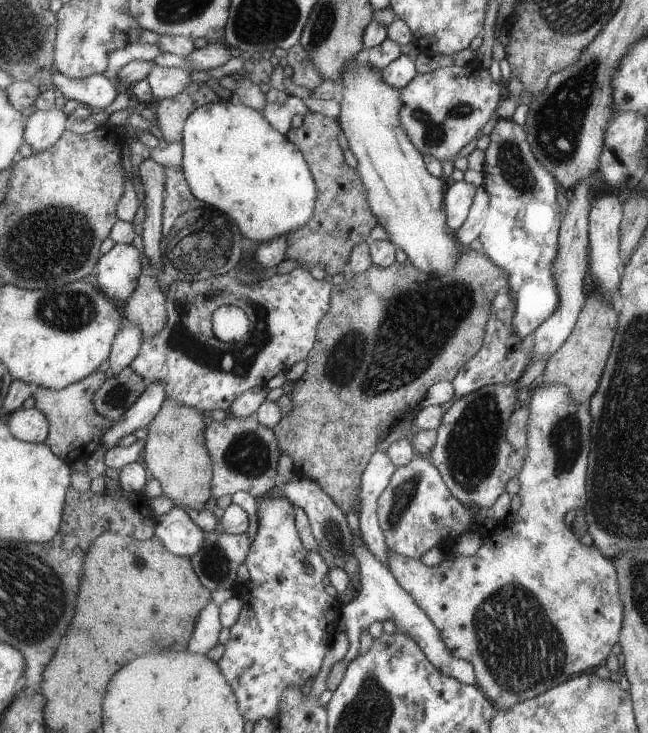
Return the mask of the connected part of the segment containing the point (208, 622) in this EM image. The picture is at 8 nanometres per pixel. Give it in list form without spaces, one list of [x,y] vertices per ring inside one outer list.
[[[210,600],[198,615],[194,631],[189,639],[187,652],[196,655],[205,655],[205,653],[217,644],[217,635],[219,629],[219,619],[217,618],[218,606]]]

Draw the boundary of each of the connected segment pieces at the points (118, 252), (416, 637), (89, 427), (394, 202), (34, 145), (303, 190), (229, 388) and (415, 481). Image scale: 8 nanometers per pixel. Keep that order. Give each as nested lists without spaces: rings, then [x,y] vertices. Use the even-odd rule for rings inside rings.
[[[115,243],[97,261],[95,276],[104,295],[120,303],[132,296],[138,282],[139,270],[139,252],[133,246]]]
[[[352,537],[352,555],[359,562],[359,584],[356,585],[354,599],[341,607],[341,622],[344,624],[344,633],[348,638],[348,649],[342,659],[350,661],[354,659],[359,648],[359,638],[362,630],[367,630],[373,622],[391,620],[397,631],[409,635],[424,655],[432,661],[432,665],[446,677],[453,677],[461,684],[475,684],[475,678],[471,672],[471,664],[465,659],[456,659],[448,654],[443,642],[444,638],[439,634],[436,626],[429,617],[416,605],[414,598],[403,590],[392,577],[389,569],[383,566],[369,552],[361,537]]]
[[[99,371],[92,372],[85,378],[79,379],[62,389],[37,387],[32,392],[35,401],[34,407],[44,413],[49,421],[49,434],[43,443],[48,445],[61,460],[71,463],[79,458],[91,455],[101,446],[101,438],[103,438],[104,432],[113,424],[109,419],[102,417],[92,403],[95,392],[105,380],[103,374],[104,372]]]
[[[351,57],[342,68],[340,82],[342,96],[339,103],[340,111],[337,117],[340,131],[345,133],[348,140],[348,154],[355,163],[355,169],[360,173],[360,179],[367,189],[368,203],[372,212],[386,232],[388,240],[368,242],[370,261],[377,267],[388,267],[395,262],[395,249],[400,248],[406,254],[409,261],[419,272],[427,275],[448,273],[452,270],[455,256],[459,254],[457,242],[453,236],[445,234],[446,214],[443,209],[443,182],[439,178],[433,178],[424,164],[424,157],[414,147],[405,128],[401,124],[401,89],[393,88],[382,79],[382,74],[369,65],[357,63],[355,57]]]
[[[54,106],[49,110],[37,110],[25,119],[24,141],[33,153],[41,152],[49,148],[59,138],[60,132],[67,128],[67,115],[60,106]]]
[[[234,100],[201,105],[184,120],[180,142],[180,168],[192,195],[234,220],[246,239],[261,244],[286,235],[302,227],[312,214],[316,188],[303,153],[285,135],[277,132],[257,109]]]
[[[293,269],[286,274],[275,273],[261,282],[246,285],[232,274],[225,274],[200,281],[174,281],[166,292],[166,326],[151,339],[140,344],[137,356],[128,364],[139,376],[161,381],[167,399],[191,405],[198,411],[229,410],[231,404],[248,388],[263,386],[278,372],[286,372],[292,364],[305,359],[316,342],[316,328],[331,302],[332,285],[325,278],[316,280],[307,269]],[[223,304],[236,306],[245,312],[247,332],[234,343],[221,342],[212,333],[212,314]]]
[[[415,454],[405,466],[397,467],[376,502],[376,513],[386,548],[402,557],[419,559],[425,550],[441,545],[451,528],[465,530],[471,514],[449,492],[439,470],[425,455]]]

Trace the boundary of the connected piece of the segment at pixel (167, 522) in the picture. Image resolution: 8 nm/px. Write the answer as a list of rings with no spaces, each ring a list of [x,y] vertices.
[[[174,506],[165,514],[155,516],[155,535],[159,540],[165,540],[165,548],[177,556],[190,557],[203,544],[202,530],[191,520],[181,507]]]

